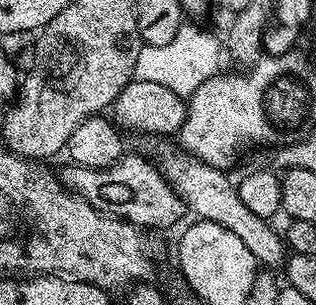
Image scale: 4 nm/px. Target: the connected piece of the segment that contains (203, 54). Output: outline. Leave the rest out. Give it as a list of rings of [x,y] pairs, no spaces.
[[[184,22],[180,26],[180,30],[176,30],[176,38],[172,38],[172,42],[168,42],[168,46],[144,46],[140,50],[140,58],[136,58],[136,70],[134,71],[135,80],[143,80],[144,82],[156,82],[160,86],[168,86],[172,90],[172,94],[180,94],[183,98],[189,98],[191,94],[197,90],[204,82],[208,82],[208,78],[212,78],[219,71],[218,68],[218,44],[220,48],[220,40],[213,36],[210,32],[201,32],[197,28],[197,23]]]

